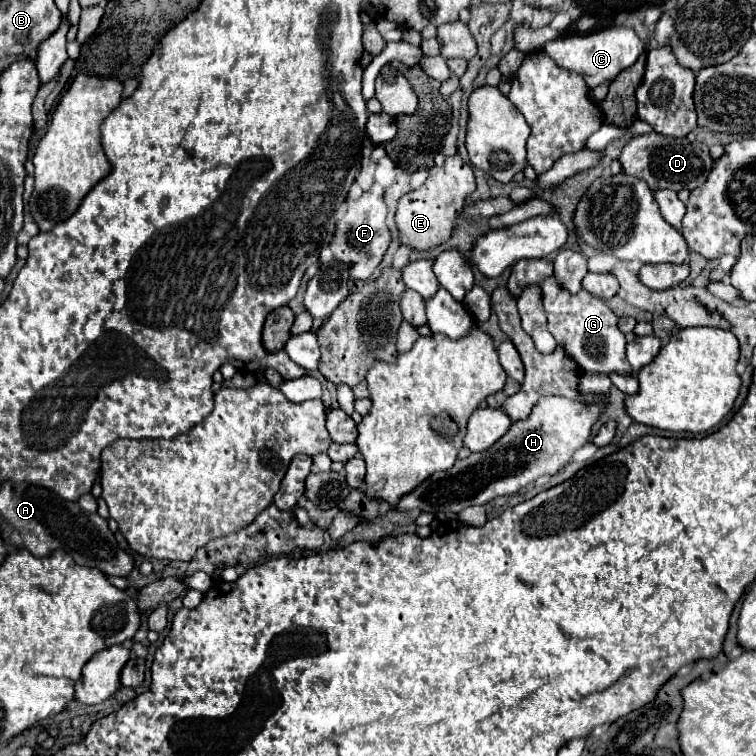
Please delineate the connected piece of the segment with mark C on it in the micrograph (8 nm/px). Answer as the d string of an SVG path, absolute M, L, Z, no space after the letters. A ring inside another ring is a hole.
M612 26L596 32L574 34L571 37L559 37L559 39L547 41L543 51L561 69L567 69L567 71L583 77L587 87L593 89L603 81L613 81L623 69L631 67L643 51L643 41L639 41L635 31L629 27Z

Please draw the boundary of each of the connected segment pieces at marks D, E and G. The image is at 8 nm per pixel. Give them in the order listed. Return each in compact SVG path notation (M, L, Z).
M649 133L649 135L641 135L641 139L631 139L623 147L619 161L627 175L647 181L651 191L661 191L661 189L681 191L681 189L701 187L711 173L713 159L711 159L709 147L705 143L699 143L699 141L691 143L687 139L673 139L673 137Z
M455 153L453 157L447 157L443 167L435 171L431 177L427 177L427 181L419 189L399 199L395 221L399 227L401 245L415 247L415 249L429 249L445 243L451 237L455 221L465 207L465 199L475 189L477 187L475 187L473 169L461 159L461 155Z
M547 277L541 283L541 289L545 313L549 319L549 331L559 343L565 345L567 353L581 365L581 369L599 375L637 375L625 357L625 337L617 329L619 317L601 299L585 293L583 289L577 295L571 295L561 289L553 277Z

